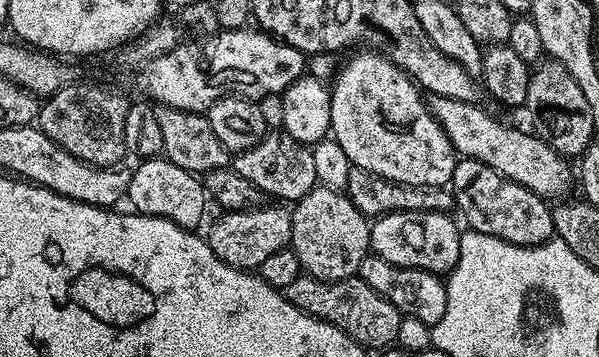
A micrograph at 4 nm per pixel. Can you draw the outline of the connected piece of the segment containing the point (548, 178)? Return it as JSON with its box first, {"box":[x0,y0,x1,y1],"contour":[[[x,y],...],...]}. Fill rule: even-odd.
{"box":[429,96,573,202],"contour":[[[431,96],[429,107],[437,122],[447,131],[449,142],[460,157],[485,162],[487,168],[525,186],[525,190],[548,202],[559,202],[572,195],[573,168],[567,165],[570,164],[568,157],[550,148],[534,131],[522,132],[519,128],[510,128],[479,108],[478,103],[461,102],[457,98]]]}

